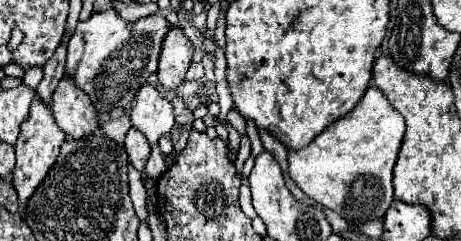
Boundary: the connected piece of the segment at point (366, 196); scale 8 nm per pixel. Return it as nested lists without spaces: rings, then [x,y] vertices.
[[[370,85],[360,103],[316,135],[310,145],[298,151],[288,149],[288,175],[310,199],[340,213],[350,225],[382,219],[394,201],[392,167],[398,159],[402,139],[402,115],[380,89]]]

